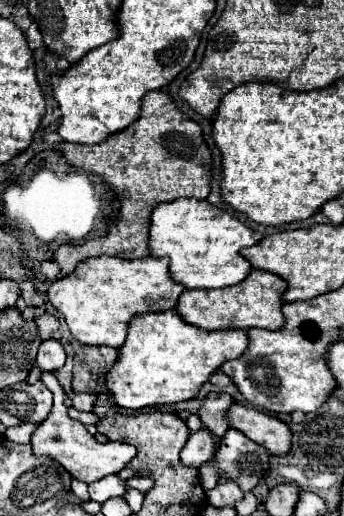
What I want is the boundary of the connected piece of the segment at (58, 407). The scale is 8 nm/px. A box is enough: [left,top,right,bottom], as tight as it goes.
[30,371,136,482]

